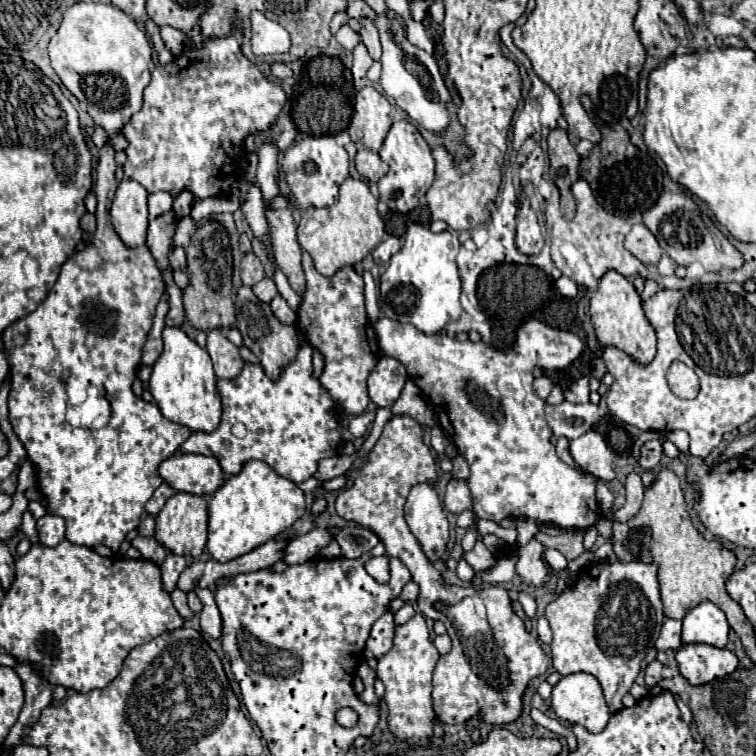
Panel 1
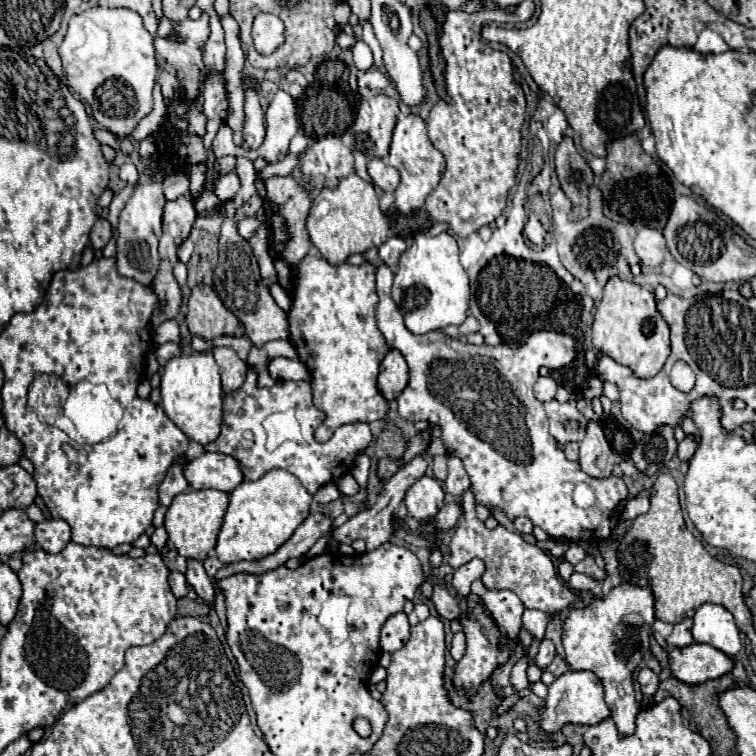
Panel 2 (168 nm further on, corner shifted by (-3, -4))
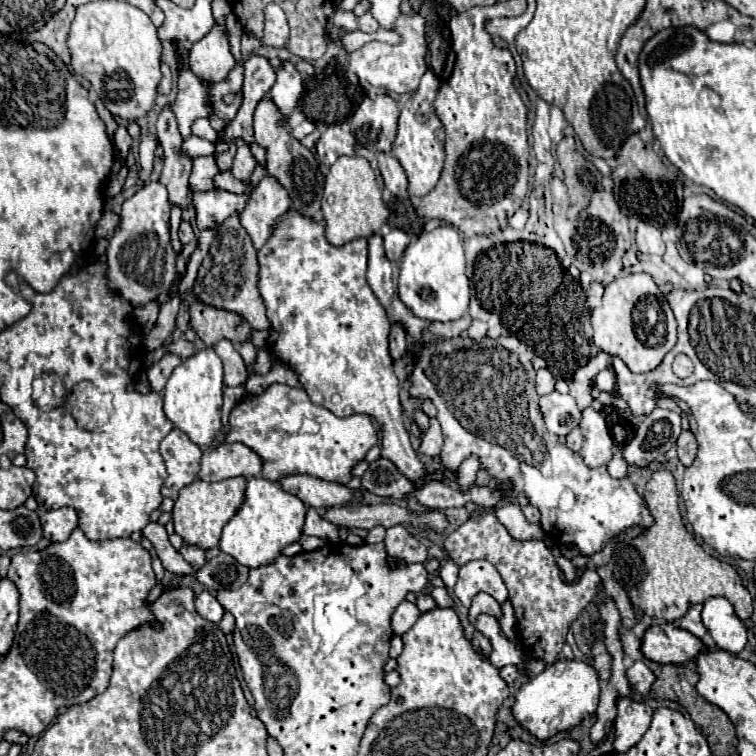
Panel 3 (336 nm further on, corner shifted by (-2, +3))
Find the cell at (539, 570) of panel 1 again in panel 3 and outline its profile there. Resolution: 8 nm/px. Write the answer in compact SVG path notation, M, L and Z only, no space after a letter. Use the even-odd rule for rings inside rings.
M491 510L473 512L461 528L445 538L445 550L449 558L453 558L459 566L463 566L463 562L483 558L499 570L509 590L509 600L513 602L517 620L515 628L523 644L521 648L527 648L523 654L535 660L543 660L545 664L553 664L557 660L571 624L581 616L581 612L599 594L601 588L601 578L591 568L579 572L573 582L567 582L553 554L543 542L515 540Z

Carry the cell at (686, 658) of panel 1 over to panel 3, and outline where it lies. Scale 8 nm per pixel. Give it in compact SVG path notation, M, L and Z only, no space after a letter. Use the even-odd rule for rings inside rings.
M671 622L649 626L641 640L643 656L657 664L685 664L705 650L707 646L697 636Z

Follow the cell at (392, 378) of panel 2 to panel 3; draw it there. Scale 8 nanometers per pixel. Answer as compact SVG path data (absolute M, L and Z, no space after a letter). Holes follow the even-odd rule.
M395 322L391 326L391 336L389 336L389 350L391 350L391 356L393 360L399 360L405 356L407 352L407 332L403 328L403 324Z

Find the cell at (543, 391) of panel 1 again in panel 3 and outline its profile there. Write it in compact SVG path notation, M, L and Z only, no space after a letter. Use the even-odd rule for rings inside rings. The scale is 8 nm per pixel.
M547 368L539 370L539 372L537 372L537 394L539 394L539 396L549 394L553 388L555 388L555 378L553 378L553 374L551 374Z

